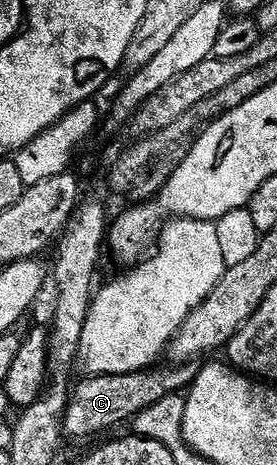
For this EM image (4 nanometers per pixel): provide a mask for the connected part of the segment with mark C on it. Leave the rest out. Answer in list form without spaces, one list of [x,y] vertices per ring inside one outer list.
[[[159,366],[143,369],[142,372],[123,372],[105,376],[91,374],[69,392],[67,408],[63,411],[63,431],[68,437],[83,440],[86,436],[99,436],[118,424],[131,422],[149,406],[175,393],[191,387],[196,369],[191,366]]]

